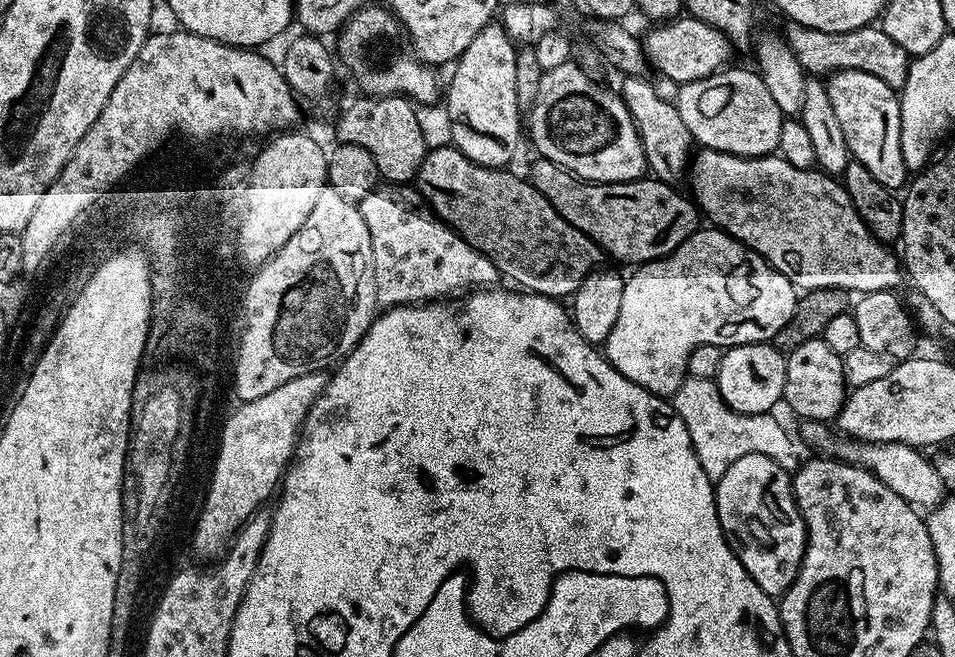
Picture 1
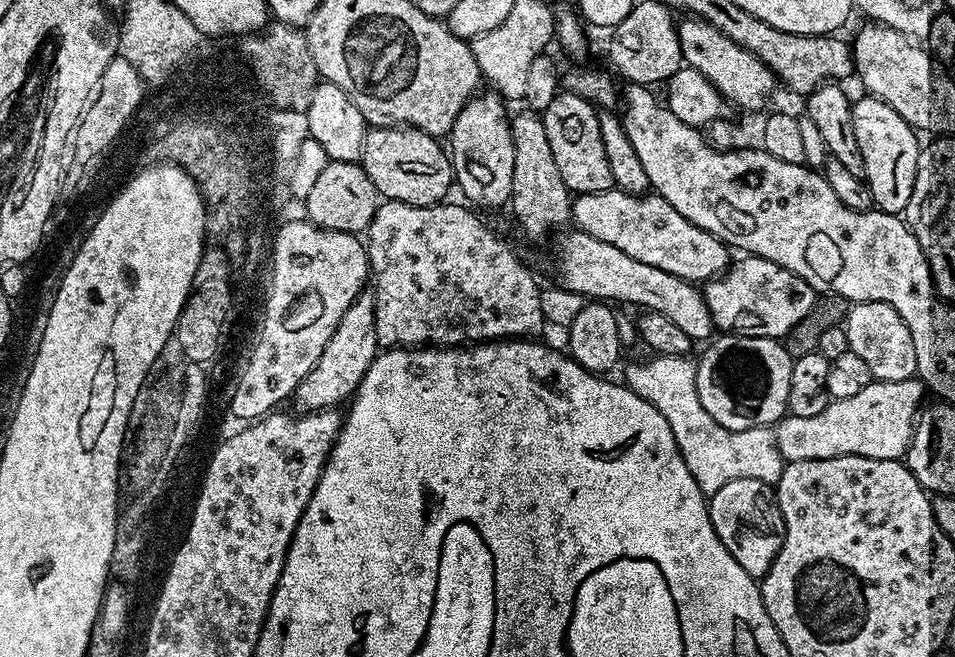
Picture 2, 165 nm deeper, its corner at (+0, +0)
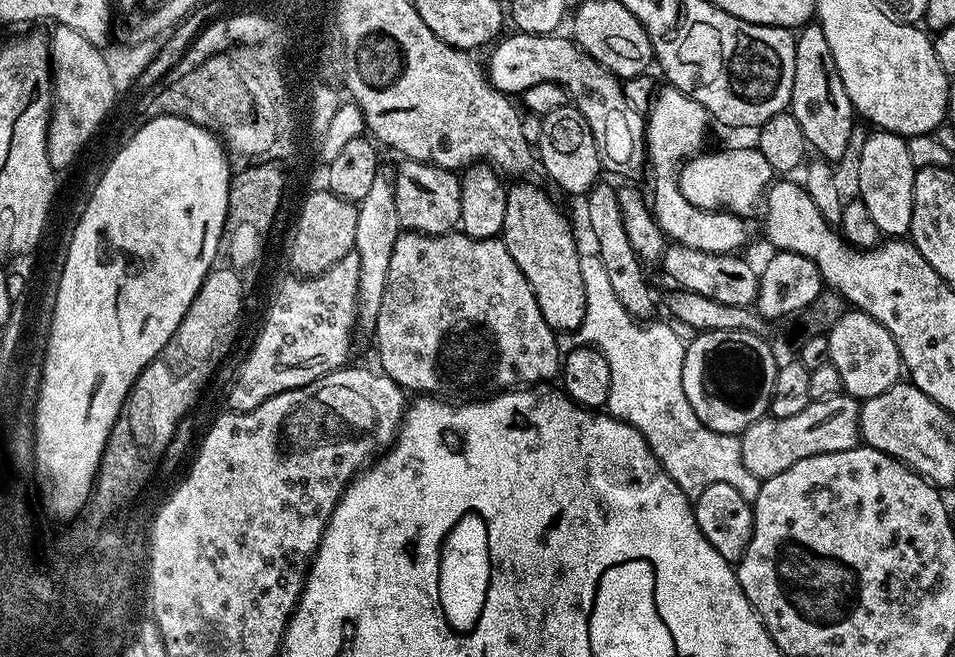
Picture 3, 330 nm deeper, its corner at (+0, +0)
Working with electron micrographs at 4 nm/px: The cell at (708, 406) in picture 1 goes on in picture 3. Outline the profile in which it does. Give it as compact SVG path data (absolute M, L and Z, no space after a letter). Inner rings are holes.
M599 256L581 259L582 282L586 282L586 318L582 318L582 326L574 333L575 343L580 346L595 346L610 362L610 394L606 405L607 411L617 420L634 426L646 438L650 450L658 458L658 462L674 478L674 482L690 498L698 497L706 486L714 486L718 482L726 482L726 486L734 486L742 498L754 502L758 498L758 490L762 483L742 462L742 446L740 436L730 432L710 430L694 414L694 406L690 406L690 398L686 398L686 390L682 390L682 362L686 347L685 337L680 337L668 324L657 322L641 322L633 318L618 302L614 289L602 270Z

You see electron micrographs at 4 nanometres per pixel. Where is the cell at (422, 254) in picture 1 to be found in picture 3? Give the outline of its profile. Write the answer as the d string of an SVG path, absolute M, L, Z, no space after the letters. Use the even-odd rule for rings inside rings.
M462 230L444 232L440 236L427 236L421 232L401 231L398 242L394 242L394 254L390 254L390 274L386 294L382 294L382 310L378 310L378 322L374 333L376 352L380 355L379 367L383 375L389 376L395 384L412 394L427 394L437 398L451 398L456 402L468 402L473 398L487 398L497 392L506 392L509 388L531 386L551 381L552 375L562 368L562 347L557 333L542 318L542 310L538 310L538 302L534 302L534 290L530 290L530 282L526 282L526 274L518 270L518 262L510 258L510 250L506 250L503 239L483 240L467 236Z

